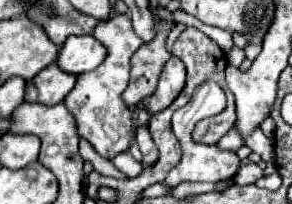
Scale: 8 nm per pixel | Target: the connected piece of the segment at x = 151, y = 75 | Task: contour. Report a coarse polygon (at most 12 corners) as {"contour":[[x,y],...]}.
{"contour":[[175,19],[161,21],[151,45],[131,57],[123,101],[131,107],[155,93],[171,53],[165,47]]}

